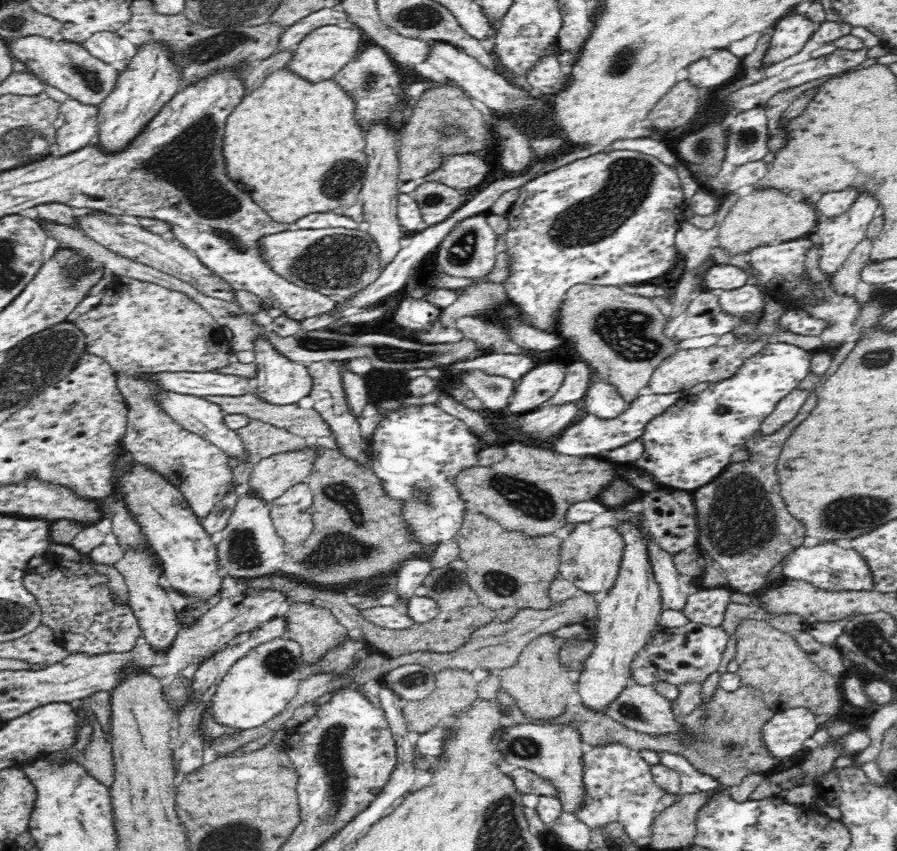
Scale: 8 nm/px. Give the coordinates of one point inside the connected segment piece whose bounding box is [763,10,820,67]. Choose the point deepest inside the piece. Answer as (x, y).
(789, 34)

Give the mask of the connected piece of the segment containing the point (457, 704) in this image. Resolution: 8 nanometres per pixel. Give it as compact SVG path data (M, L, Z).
M446 668L436 673L435 689L432 694L419 701L403 700L402 712L406 719L406 726L410 732L424 734L430 728L443 724L457 712L466 710L479 698L478 683L472 677L472 672Z

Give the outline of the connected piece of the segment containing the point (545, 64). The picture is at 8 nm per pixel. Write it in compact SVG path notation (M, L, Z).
M550 53L542 57L527 72L526 80L535 92L538 91L544 95L553 96L560 92L568 82L569 74L562 73L556 55L556 53Z

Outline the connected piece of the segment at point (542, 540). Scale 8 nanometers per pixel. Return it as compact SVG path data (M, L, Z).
M478 512L463 520L454 538L459 546L458 557L467 564L464 580L474 589L480 603L496 613L498 620L507 621L516 611L526 607L542 610L554 605L547 590L559 573L561 542L558 537L532 537L524 531L508 530L493 518Z

